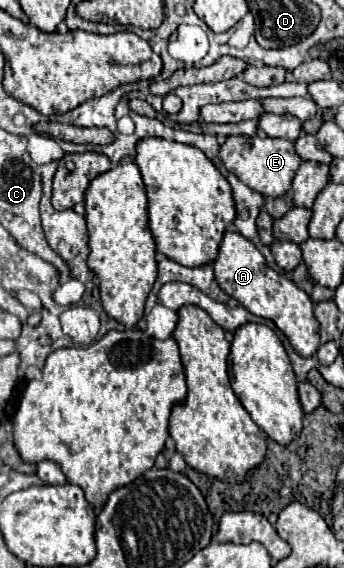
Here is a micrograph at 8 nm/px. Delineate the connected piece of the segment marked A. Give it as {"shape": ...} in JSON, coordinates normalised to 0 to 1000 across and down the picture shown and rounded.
{"shape":[[[654,408],[648,426],[637,433],[637,451],[619,461],[625,493],[648,514],[672,525],[689,525],[730,553],[759,560],[788,560],[799,574],[840,595],[852,613],[881,627],[898,630],[927,613],[927,570],[910,556],[910,532],[904,525],[875,514],[828,482],[799,479],[770,465],[765,447],[724,430],[695,408]]]}

